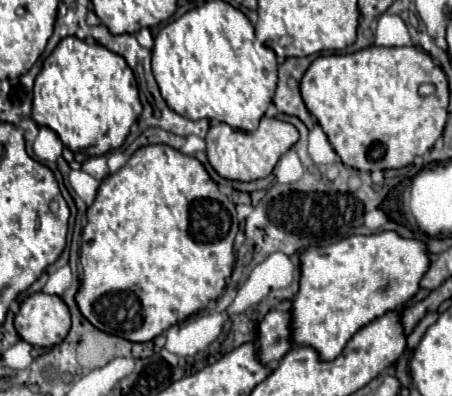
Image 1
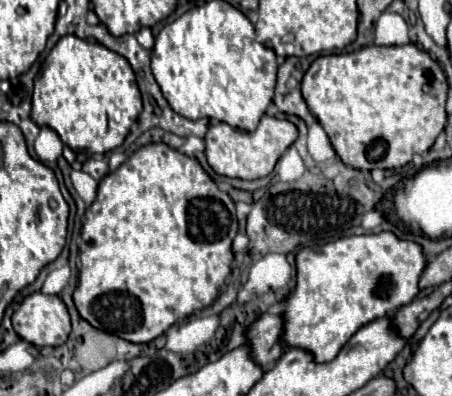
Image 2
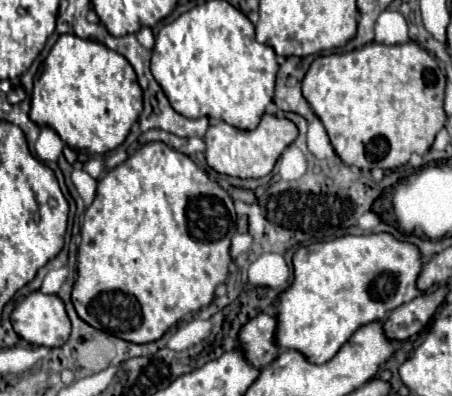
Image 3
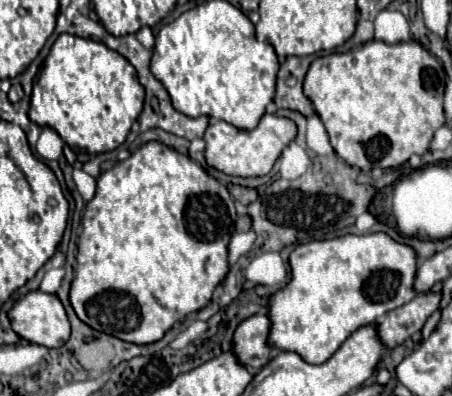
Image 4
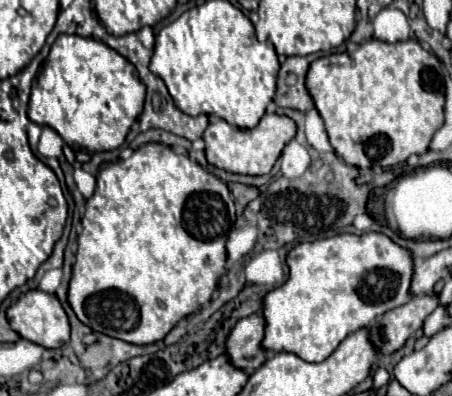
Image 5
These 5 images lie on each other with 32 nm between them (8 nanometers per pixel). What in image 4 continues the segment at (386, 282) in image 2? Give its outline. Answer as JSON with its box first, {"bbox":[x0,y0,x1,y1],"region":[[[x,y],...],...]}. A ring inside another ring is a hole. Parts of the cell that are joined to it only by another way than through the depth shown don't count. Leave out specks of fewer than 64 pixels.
{"bbox":[268,232,416,364],"region":[[[384,232],[360,236],[346,234],[332,240],[298,244],[288,262],[292,268],[290,282],[268,298],[268,346],[296,352],[310,364],[326,362],[352,332],[372,324],[376,316],[384,316],[384,312],[390,312],[416,296],[416,292],[412,292],[412,280],[416,276],[416,252],[412,252],[412,248],[406,244],[394,242]]]}

